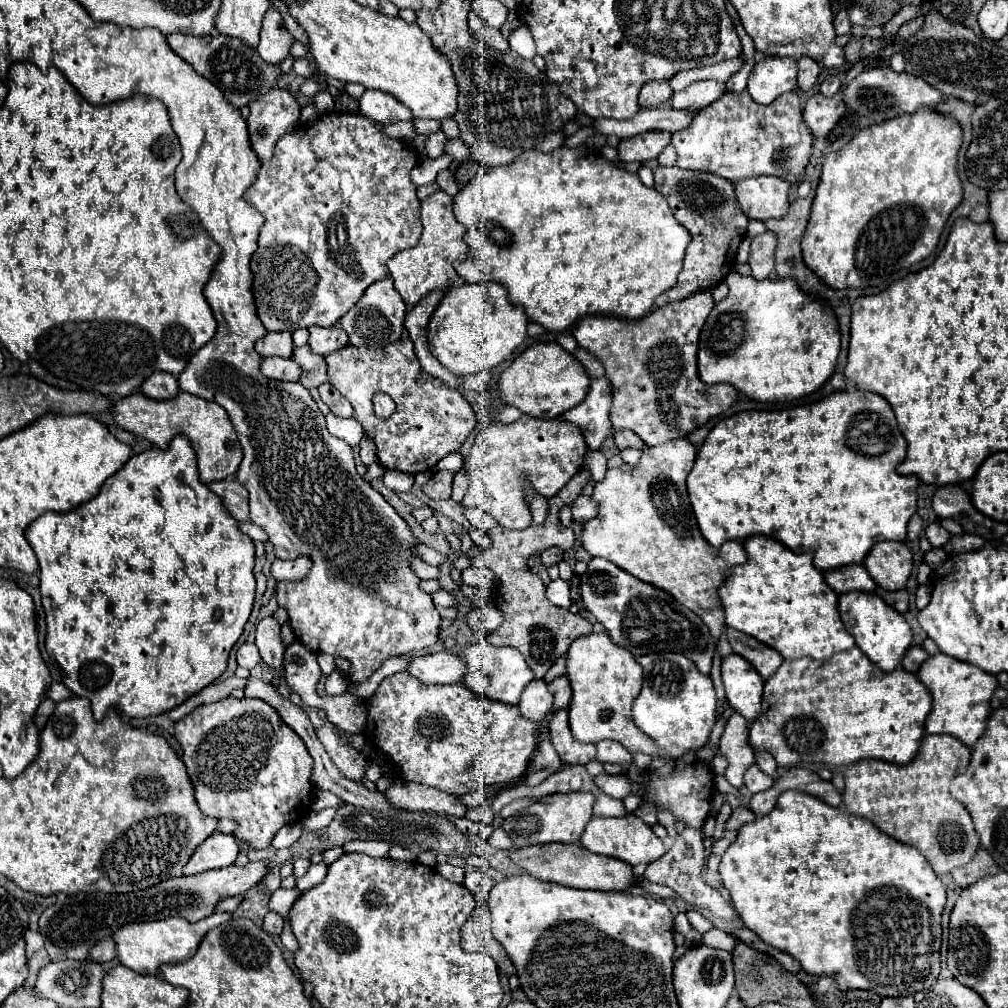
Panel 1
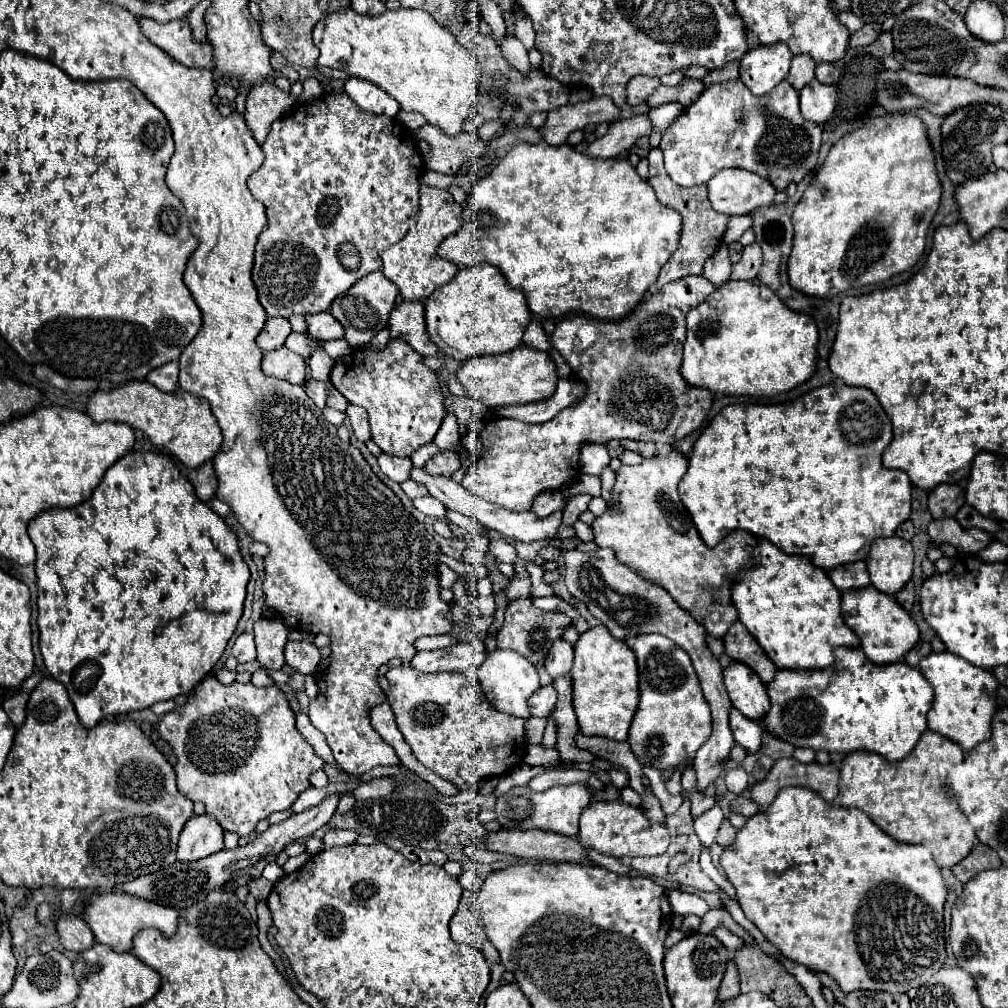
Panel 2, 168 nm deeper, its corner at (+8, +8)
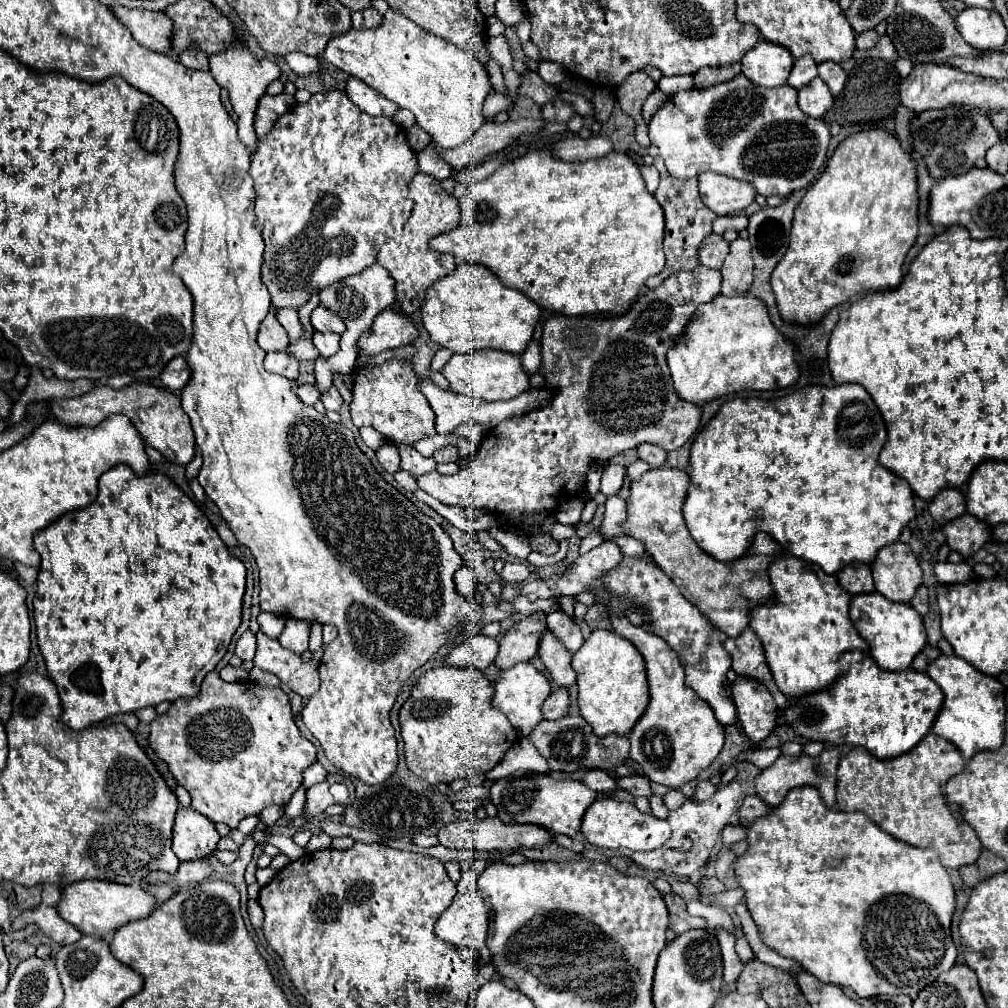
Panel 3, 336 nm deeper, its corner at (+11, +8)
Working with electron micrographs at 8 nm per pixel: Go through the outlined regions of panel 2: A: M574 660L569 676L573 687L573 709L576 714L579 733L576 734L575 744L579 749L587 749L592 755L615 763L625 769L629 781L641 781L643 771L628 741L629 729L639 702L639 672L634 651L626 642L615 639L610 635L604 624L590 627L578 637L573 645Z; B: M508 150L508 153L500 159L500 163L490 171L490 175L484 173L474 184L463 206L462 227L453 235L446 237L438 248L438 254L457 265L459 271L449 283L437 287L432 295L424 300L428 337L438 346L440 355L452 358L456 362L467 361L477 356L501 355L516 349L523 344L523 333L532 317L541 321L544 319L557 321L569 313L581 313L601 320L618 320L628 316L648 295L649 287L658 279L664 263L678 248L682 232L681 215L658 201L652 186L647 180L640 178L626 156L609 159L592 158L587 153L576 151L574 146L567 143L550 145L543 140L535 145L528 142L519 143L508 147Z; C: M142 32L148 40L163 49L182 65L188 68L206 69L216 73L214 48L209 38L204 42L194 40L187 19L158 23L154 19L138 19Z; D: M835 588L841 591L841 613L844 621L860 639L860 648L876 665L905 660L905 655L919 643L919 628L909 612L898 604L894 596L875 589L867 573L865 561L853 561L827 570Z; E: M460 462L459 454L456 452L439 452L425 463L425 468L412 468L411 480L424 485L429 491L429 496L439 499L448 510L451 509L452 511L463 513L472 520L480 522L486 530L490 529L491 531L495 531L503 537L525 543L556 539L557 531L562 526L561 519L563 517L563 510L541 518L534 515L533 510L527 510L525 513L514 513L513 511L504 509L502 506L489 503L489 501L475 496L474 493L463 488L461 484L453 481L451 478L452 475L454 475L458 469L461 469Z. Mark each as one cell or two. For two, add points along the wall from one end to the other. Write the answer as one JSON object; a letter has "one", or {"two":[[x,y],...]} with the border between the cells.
{"A":{"two":[[579,733],[607,736],[626,742]]},"B":{"two":[[459,268],[479,262],[486,262],[495,266],[505,280],[523,294],[532,316]]},"C":"one","D":{"two":[[870,584],[862,588],[849,588],[841,592]]},"E":{"two":[[425,468],[429,473],[450,478]]}}

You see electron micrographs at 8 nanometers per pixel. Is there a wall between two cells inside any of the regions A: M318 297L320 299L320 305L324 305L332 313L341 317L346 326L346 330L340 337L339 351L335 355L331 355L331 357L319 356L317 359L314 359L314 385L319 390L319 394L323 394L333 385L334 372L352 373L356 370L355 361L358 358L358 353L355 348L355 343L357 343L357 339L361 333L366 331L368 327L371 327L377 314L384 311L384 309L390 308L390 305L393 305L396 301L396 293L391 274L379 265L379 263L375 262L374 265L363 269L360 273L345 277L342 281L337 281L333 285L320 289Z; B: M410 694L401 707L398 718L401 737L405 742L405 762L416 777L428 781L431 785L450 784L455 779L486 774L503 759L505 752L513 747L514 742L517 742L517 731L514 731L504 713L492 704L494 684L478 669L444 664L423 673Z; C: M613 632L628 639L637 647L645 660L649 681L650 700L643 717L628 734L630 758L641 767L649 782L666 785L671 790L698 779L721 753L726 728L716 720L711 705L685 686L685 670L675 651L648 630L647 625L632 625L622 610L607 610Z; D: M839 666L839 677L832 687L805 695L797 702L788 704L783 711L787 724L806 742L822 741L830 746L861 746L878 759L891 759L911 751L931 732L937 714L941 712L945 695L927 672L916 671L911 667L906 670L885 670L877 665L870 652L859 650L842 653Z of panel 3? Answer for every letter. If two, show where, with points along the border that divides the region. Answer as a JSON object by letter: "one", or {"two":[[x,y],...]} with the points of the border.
{"A":"one","B":"one","C":"one","D":"one"}

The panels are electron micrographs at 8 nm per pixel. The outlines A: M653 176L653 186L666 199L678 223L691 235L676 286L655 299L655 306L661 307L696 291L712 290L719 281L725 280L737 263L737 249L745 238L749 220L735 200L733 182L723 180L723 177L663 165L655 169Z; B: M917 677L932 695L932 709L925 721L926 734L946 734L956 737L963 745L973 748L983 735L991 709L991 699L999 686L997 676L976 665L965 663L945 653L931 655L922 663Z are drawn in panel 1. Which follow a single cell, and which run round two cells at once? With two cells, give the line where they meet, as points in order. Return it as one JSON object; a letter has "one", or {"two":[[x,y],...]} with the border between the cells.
{"A":"one","B":"one"}

